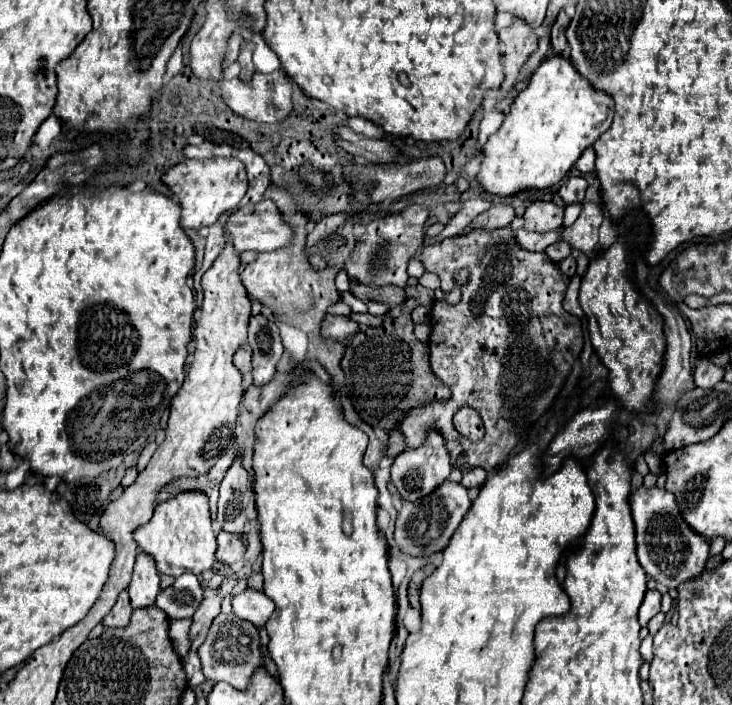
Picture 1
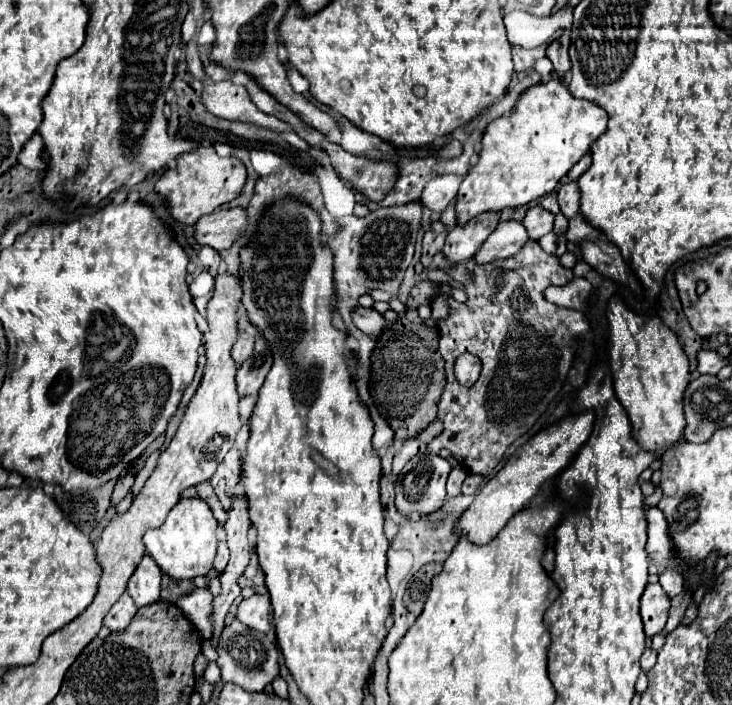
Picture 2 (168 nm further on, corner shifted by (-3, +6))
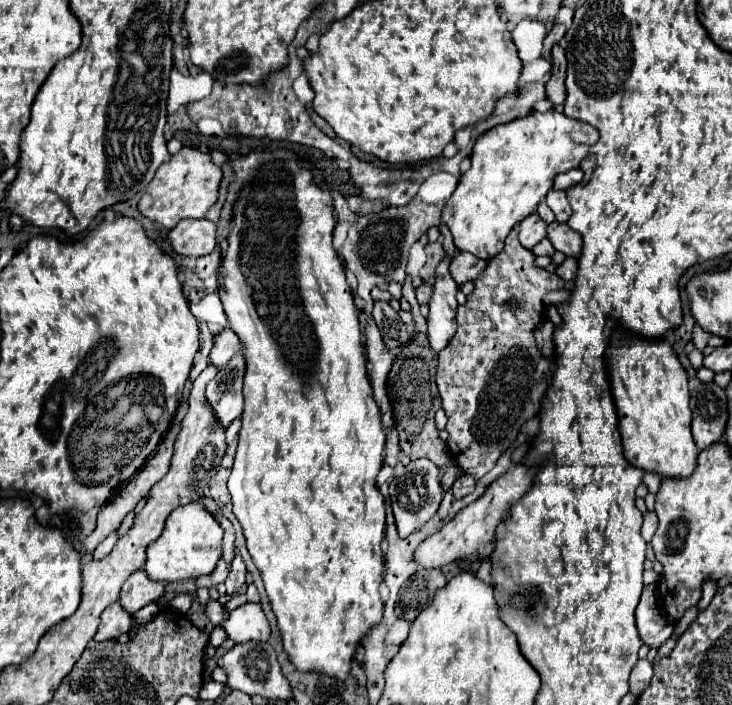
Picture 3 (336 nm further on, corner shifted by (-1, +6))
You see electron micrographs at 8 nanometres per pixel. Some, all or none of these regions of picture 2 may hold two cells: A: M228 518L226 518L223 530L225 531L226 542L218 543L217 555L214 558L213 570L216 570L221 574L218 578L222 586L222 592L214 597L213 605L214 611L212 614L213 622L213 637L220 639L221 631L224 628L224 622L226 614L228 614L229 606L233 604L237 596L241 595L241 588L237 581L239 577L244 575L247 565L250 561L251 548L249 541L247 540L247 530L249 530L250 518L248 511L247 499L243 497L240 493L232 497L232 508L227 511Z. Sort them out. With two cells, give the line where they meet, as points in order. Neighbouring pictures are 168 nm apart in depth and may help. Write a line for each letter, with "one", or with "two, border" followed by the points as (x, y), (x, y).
A: two, border (226, 542), (229, 556), (221, 573)

